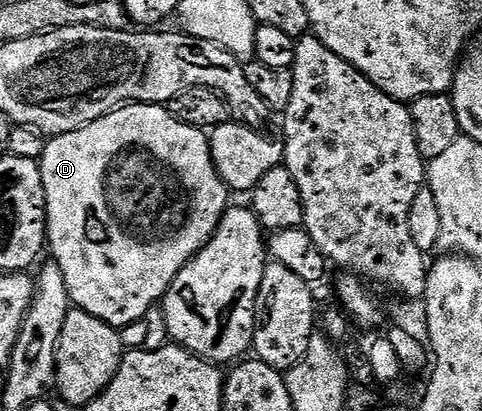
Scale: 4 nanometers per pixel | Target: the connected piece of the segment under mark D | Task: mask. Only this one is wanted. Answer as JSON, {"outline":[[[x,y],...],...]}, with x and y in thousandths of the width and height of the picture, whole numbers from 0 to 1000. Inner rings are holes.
{"outline":[[[270,251],[224,273],[203,294],[154,324],[110,328],[93,345],[91,370],[79,394],[100,511],[95,591],[104,603],[104,620],[108,611],[106,628],[129,655],[129,674],[137,674],[141,725],[164,754],[187,762],[243,800],[259,800],[272,786],[288,788],[301,762],[338,730],[361,674],[369,674],[373,657],[436,586],[477,501],[477,467],[440,389],[425,311],[369,294],[349,273],[346,258],[328,251]]]}

